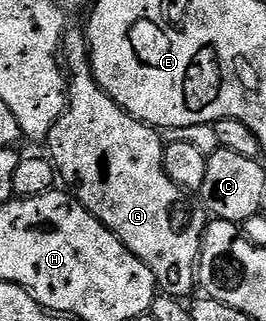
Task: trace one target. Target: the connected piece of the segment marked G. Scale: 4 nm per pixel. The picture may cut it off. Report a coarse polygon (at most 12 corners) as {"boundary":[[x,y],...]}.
{"boundary":[[63,34],[58,176],[168,297],[196,288],[209,214],[163,166],[160,130]]}

